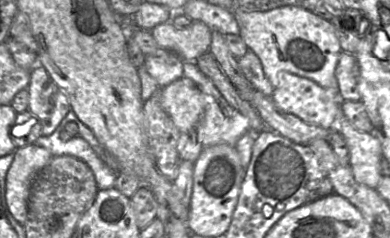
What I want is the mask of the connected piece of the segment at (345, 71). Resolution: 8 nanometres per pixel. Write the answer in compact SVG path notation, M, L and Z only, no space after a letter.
M342 50L335 68L335 77L343 100L361 100L358 90L359 76L360 68L356 55Z

